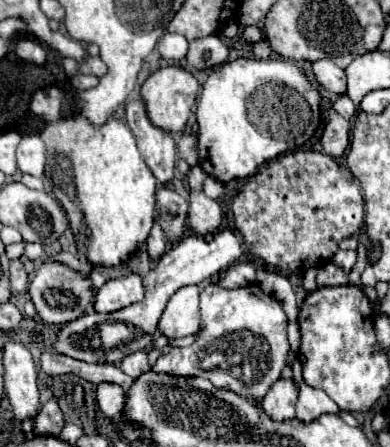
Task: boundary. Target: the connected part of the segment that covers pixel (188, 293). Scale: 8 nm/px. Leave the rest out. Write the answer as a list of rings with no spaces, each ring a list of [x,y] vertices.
[[[196,285],[178,289],[170,297],[158,321],[158,329],[168,339],[188,337],[188,335],[198,333],[200,313],[198,313],[198,287]]]

